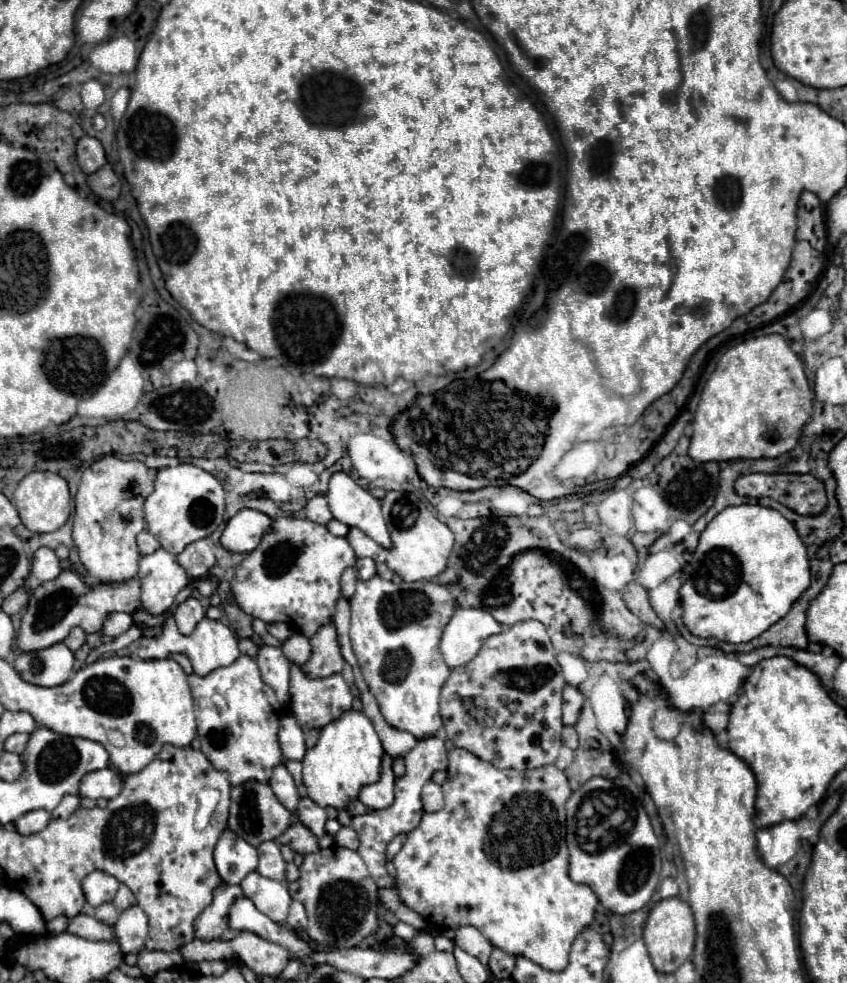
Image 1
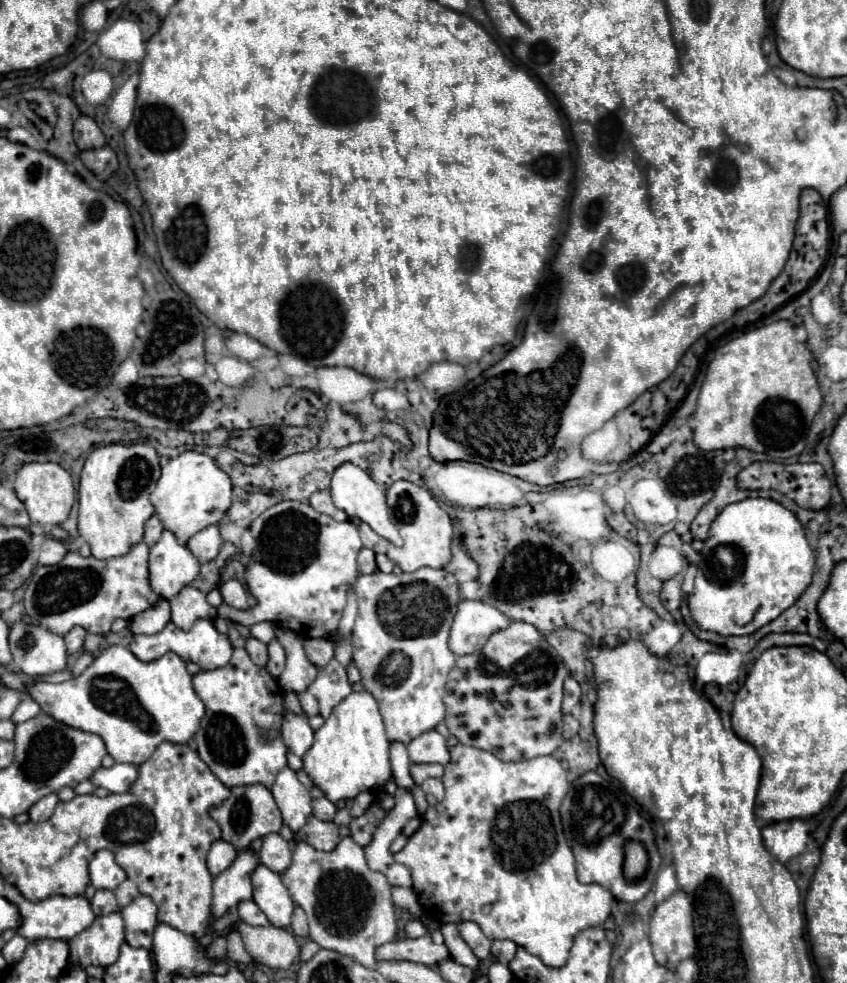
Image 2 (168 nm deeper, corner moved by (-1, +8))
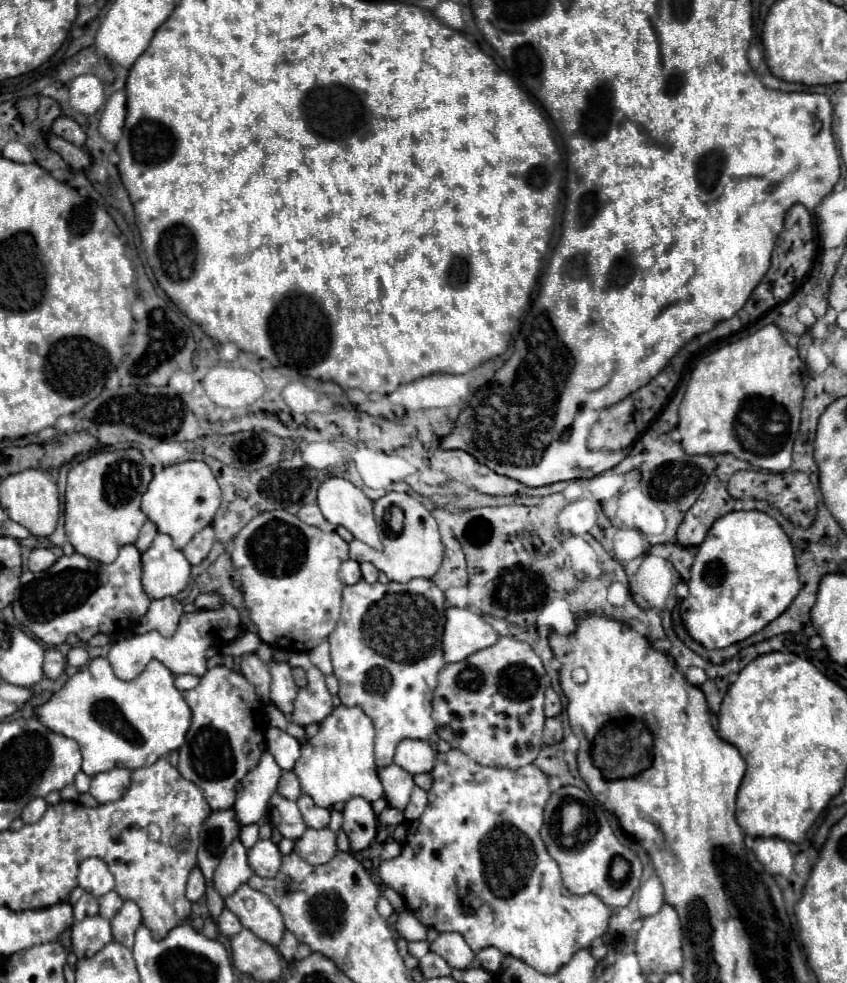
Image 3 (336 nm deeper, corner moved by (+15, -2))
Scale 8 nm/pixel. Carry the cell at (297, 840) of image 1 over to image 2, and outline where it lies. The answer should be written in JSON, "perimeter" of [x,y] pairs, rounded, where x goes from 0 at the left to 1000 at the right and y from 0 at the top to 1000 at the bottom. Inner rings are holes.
{"perimeter":[[[366,830],[359,838],[359,842],[354,842],[352,855],[366,859],[373,865],[390,867],[401,855],[399,840],[394,836],[380,836],[373,830]]]}

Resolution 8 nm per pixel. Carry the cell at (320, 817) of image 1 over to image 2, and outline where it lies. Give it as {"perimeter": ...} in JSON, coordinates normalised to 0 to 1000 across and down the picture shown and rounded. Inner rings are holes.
{"perimeter":[[[368,802],[366,810],[368,810],[368,828],[383,836],[392,834],[397,828],[397,820],[375,802]]]}

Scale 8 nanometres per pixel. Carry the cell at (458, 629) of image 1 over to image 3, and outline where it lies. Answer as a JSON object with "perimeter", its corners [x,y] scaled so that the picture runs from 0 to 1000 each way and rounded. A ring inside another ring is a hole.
{"perimeter":[[[529,619],[524,637],[524,671],[543,673],[555,665],[586,655],[583,639],[555,619]]]}

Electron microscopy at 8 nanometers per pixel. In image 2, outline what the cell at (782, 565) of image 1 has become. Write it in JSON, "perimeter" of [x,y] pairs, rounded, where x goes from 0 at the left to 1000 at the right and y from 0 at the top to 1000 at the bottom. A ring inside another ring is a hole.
{"perimeter":[[[904,507],[860,513],[841,531],[829,568],[834,584],[819,590],[819,602],[812,608],[815,627],[824,639],[852,647],[888,645],[916,631],[954,598],[962,579],[962,566],[942,527]]]}

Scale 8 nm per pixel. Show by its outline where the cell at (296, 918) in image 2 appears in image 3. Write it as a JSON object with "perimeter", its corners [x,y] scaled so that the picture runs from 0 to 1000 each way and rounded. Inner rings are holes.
{"perimeter":[[[338,948],[335,954],[333,954],[333,958],[331,958],[331,962],[328,962],[333,975],[345,981],[347,979],[347,973],[349,973],[349,964],[352,964],[352,958],[349,958],[347,950],[345,948]]]}

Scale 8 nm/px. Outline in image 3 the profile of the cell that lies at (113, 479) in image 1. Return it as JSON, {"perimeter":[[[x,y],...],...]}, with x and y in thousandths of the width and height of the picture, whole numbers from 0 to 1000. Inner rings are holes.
{"perimeter":[[[163,456],[113,460],[90,472],[80,482],[76,527],[78,547],[87,560],[106,570],[135,572],[146,553],[158,553],[175,525],[165,519],[165,507],[179,488],[179,474]]]}

